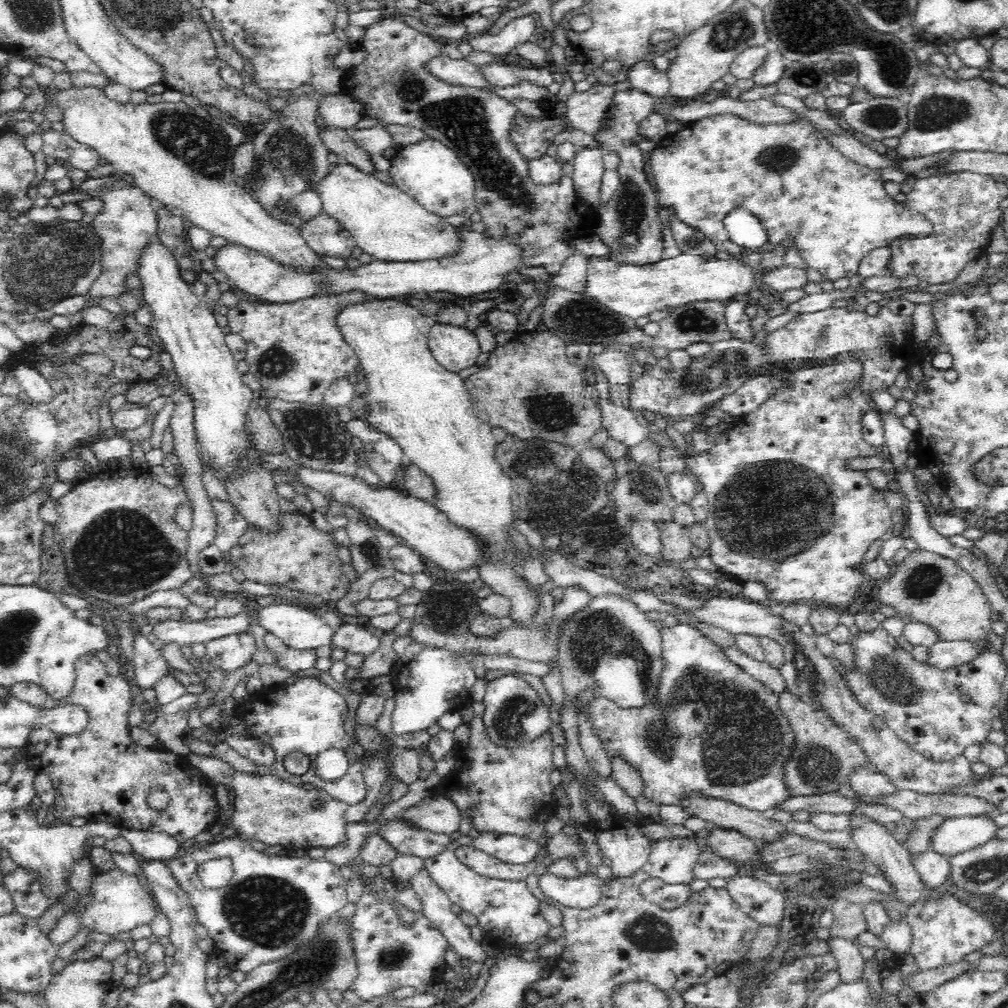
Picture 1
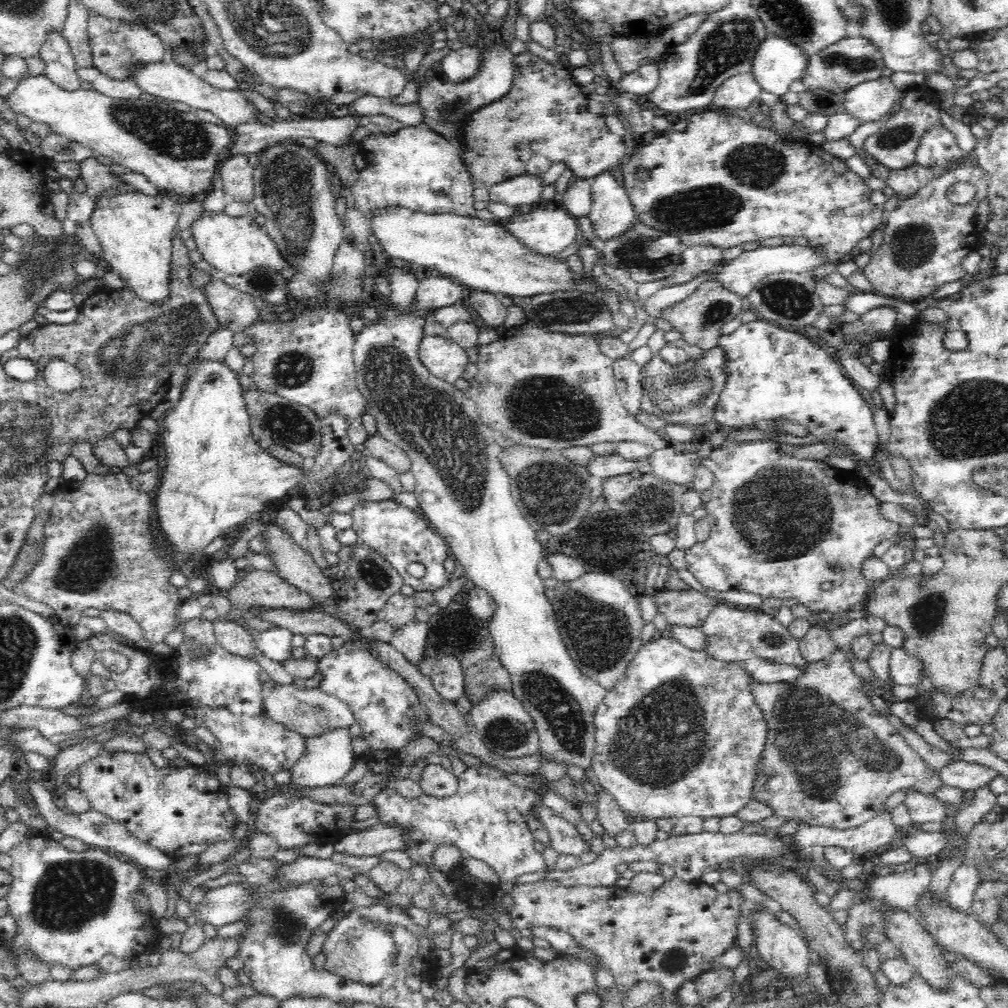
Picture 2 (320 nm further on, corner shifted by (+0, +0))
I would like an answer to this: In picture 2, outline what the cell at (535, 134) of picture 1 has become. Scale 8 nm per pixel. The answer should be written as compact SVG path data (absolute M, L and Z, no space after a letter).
M530 51L515 55L514 78L510 92L502 100L478 110L470 116L464 126L462 158L469 167L475 182L489 186L523 174L544 174L554 162L564 162L571 170L573 178L589 178L604 170L618 171L627 159L623 137L614 134L604 122L601 114L588 110L589 95L581 91L581 86L572 78L572 67L565 59L551 64Z

